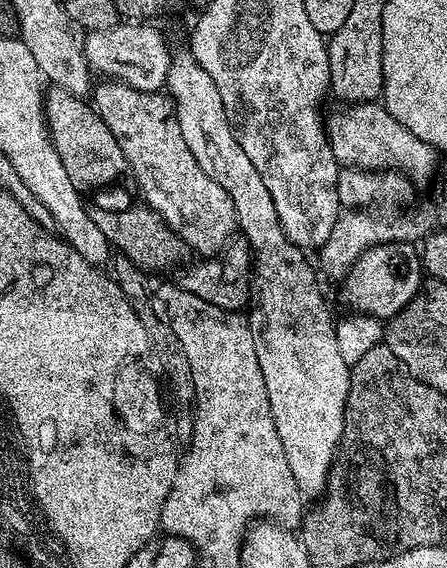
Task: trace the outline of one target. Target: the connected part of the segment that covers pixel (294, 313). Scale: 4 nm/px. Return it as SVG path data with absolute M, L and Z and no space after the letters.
M177 52L173 54L165 84L173 106L177 109L183 140L187 140L187 148L191 148L195 156L195 164L199 164L199 168L203 168L203 172L207 172L207 176L211 176L211 180L215 180L215 184L219 184L219 188L223 188L223 192L231 196L237 217L237 230L251 251L251 286L255 291L255 301L247 317L255 340L255 356L259 356L259 368L263 368L263 384L267 384L267 400L271 400L271 416L275 420L279 440L283 440L283 452L287 452L291 476L295 476L295 484L299 484L302 495L324 495L325 487L329 484L329 469L333 467L333 457L337 455L337 446L341 443L345 427L345 401L349 391L351 364L343 360L343 352L339 352L337 322L325 303L325 294L321 291L320 284L317 283L318 271L309 267L309 262L305 259L306 251L294 244L283 232L275 204L271 200L271 192L267 192L267 184L263 184L259 168L255 168L247 152L243 152L243 144L239 144L235 136L227 108L223 108L223 96L219 96L219 88L215 88L215 80L211 80L211 76L203 72L192 53Z

